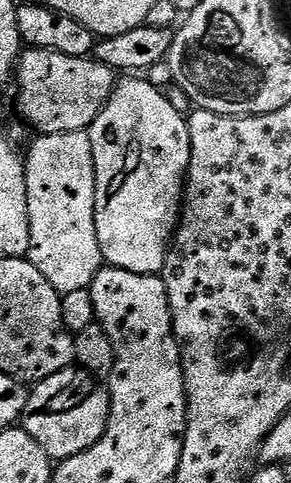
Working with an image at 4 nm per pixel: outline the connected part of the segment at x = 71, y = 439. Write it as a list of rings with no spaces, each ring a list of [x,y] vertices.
[[[72,364],[34,383],[21,419],[21,429],[33,436],[52,460],[72,458],[97,444],[111,415],[111,391],[106,381]]]

